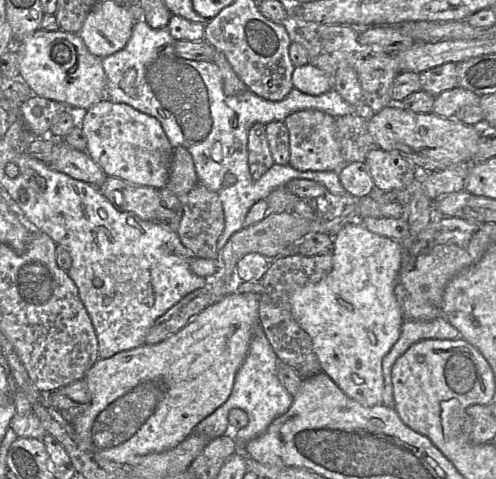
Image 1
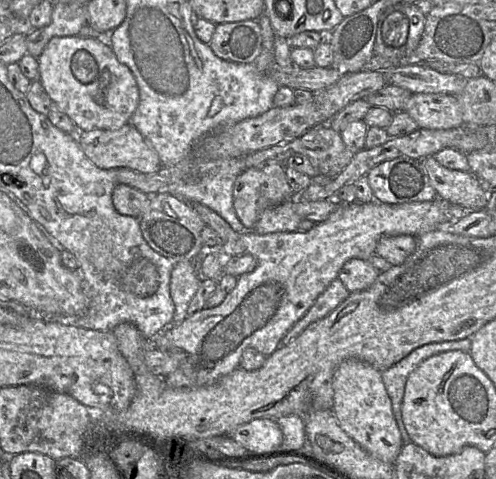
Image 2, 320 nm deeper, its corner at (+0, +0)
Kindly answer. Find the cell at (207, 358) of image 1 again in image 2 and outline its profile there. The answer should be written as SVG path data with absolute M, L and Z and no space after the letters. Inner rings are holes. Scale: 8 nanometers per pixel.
M436 197L432 201L388 204L373 200L371 202L354 201L341 203L340 206L323 222L316 223L307 232L274 232L258 234L254 231L236 232L216 212L209 207L191 204L204 224L213 229L222 242L241 241L246 252L257 260L256 268L238 277L236 287L227 294L224 301L213 308L204 308L187 316L180 324L170 325L156 337L152 344L166 353L173 361L173 371L165 376L165 383L171 388L209 386L239 367L242 353L247 348L254 348L268 357L280 346L281 339L289 329L298 322L318 296L338 277L338 274L350 259L368 260L375 254L377 243L382 236L411 235L443 228L458 220L466 213L459 205L452 205L446 200Z

